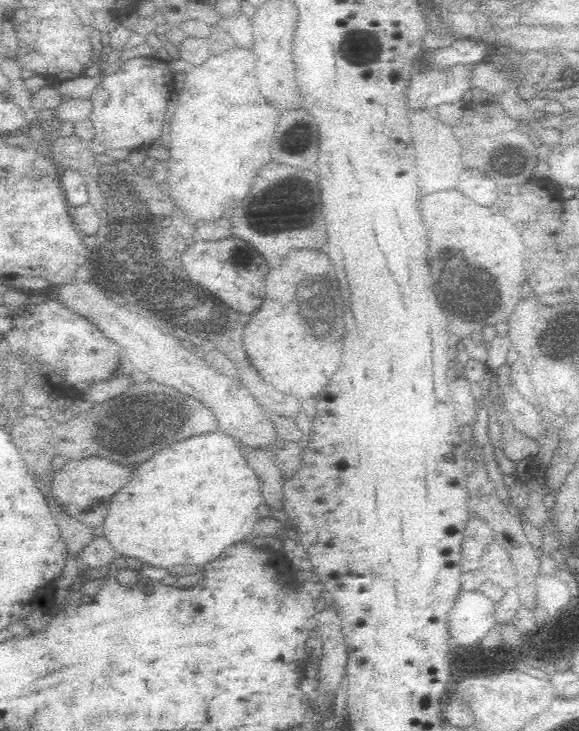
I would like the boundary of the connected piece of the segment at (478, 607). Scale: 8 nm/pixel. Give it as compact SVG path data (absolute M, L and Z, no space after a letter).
M460 592L446 614L450 645L474 646L484 641L484 634L494 624L494 606L480 592Z

